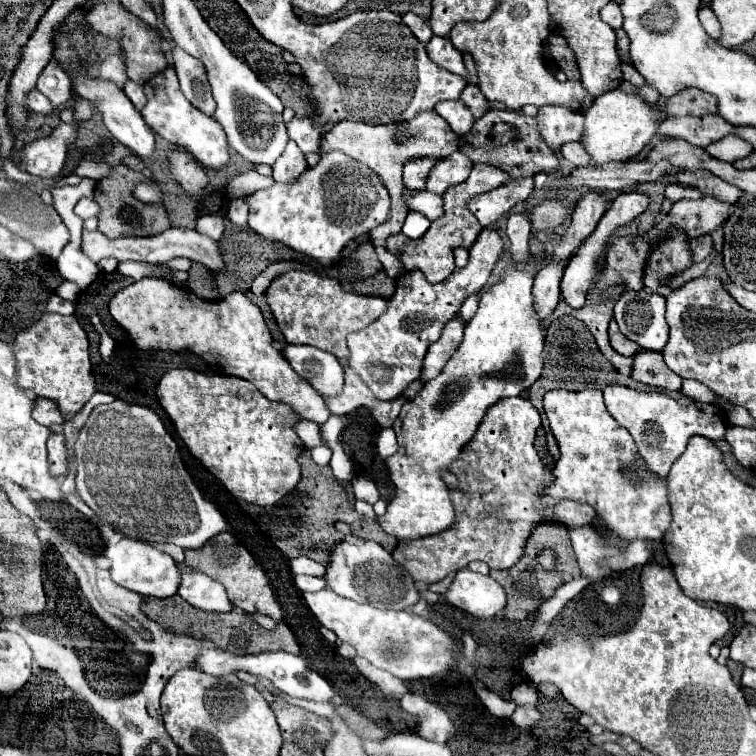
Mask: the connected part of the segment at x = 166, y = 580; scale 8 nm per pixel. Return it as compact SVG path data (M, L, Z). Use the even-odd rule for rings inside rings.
M122 538L120 542L110 544L106 548L106 558L110 560L112 580L118 586L124 586L126 590L132 590L132 592L136 592L140 596L146 596L146 598L160 598L160 600L170 598L178 592L180 570L176 566L176 562L168 554L152 548L146 542L132 540L132 538Z

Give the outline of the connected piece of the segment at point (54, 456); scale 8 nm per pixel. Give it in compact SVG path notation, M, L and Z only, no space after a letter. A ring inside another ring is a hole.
M50 434L48 438L48 468L54 478L66 478L68 476L68 452L64 446L64 434Z

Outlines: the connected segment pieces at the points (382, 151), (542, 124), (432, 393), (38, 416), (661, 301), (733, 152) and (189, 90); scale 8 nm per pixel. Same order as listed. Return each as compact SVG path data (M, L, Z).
M420 110L416 114L416 118L412 118L412 120L380 124L380 126L370 126L370 124L362 124L362 122L346 122L346 120L338 122L328 132L322 134L320 148L318 148L320 154L332 152L332 150L340 150L340 152L352 156L354 160L364 162L370 170L374 170L380 176L386 190L390 192L390 198L392 198L390 216L386 222L382 222L380 226L376 226L370 232L370 242L372 242L386 274L390 278L402 276L404 274L402 262L394 254L390 254L386 248L386 238L400 232L404 218L408 214L408 206L404 202L402 168L408 160L414 160L414 158L448 158L452 152L458 150L458 134L448 126L448 122L444 122L444 118L440 118L440 114L436 114L436 110Z
M544 106L536 114L542 140L556 154L566 142L580 142L584 132L584 112L568 110L564 106Z
M514 262L504 268L502 280L482 294L478 312L464 328L462 344L442 374L434 382L426 382L412 400L404 402L392 426L398 436L398 452L386 460L396 496L384 516L378 516L378 524L386 534L398 540L414 540L440 534L454 522L450 494L440 478L440 470L456 460L494 402L518 396L540 378L544 332L532 310L534 272L528 268L532 266Z
M36 398L34 402L34 410L32 410L32 418L48 428L54 428L58 424L64 422L64 416L60 414L58 406L52 400L44 400L44 398Z
M624 290L614 304L614 318L624 336L646 350L660 352L668 342L668 324L664 318L666 298L648 290Z
M730 134L730 136L724 136L716 142L712 142L710 152L712 152L712 156L716 156L720 160L734 162L734 160L740 160L740 156L746 158L748 154L752 154L752 146L746 140L738 138L736 134Z
M174 48L174 70L178 74L180 88L190 104L202 110L206 116L212 116L216 102L212 98L204 66L200 66L200 62L196 62L196 58L192 58L190 54L184 54L184 50Z

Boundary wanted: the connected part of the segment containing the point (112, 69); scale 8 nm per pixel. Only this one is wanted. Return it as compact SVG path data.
M108 56L108 58L100 64L98 76L100 76L102 80L112 80L112 82L124 86L124 84L128 82L124 58L122 58L122 56Z

